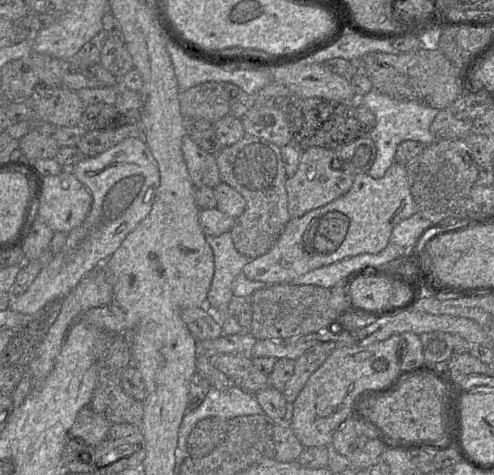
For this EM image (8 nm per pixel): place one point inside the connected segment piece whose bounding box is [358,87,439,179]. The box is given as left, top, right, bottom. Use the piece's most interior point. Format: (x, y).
(396, 121)

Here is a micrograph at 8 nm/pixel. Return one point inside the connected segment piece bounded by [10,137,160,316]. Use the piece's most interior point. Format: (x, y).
(123, 180)

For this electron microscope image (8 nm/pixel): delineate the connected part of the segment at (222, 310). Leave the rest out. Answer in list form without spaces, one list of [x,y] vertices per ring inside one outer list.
[[[229,232],[218,236],[206,236],[214,255],[214,275],[205,307],[222,326],[229,316],[228,306],[233,298],[232,283],[242,272],[244,266],[253,259],[241,254],[234,246]]]

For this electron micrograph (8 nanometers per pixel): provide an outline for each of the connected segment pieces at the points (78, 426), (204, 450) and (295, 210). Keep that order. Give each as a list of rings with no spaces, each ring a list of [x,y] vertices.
[[[87,406],[79,411],[70,429],[70,436],[83,440],[85,445],[94,449],[105,438],[110,427],[111,424],[105,417]]]
[[[207,417],[198,421],[187,438],[190,456],[203,457],[220,445],[226,437],[228,420]]]
[[[323,147],[302,150],[298,169],[292,177],[286,180],[285,184],[291,218],[301,217],[344,195],[352,187],[354,176],[349,171],[337,166],[333,150]]]

